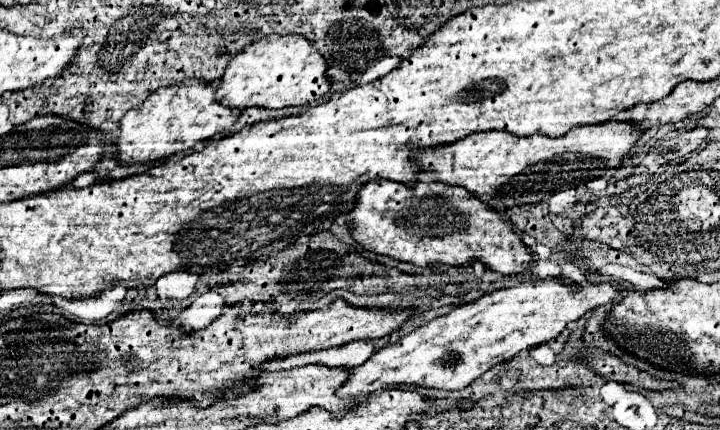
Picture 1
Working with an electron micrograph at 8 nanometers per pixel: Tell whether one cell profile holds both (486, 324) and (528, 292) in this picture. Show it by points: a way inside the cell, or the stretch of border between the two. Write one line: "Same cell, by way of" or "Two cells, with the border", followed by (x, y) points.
Same cell, by way of (511, 302)

